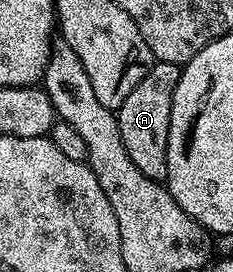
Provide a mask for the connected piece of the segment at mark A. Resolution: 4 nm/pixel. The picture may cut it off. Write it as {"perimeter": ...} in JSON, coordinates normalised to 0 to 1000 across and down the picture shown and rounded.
{"perimeter":[[[661,224],[631,279],[579,309],[579,327],[545,349],[545,368],[494,408],[511,456],[511,500],[528,500],[528,544],[562,574],[579,618],[648,662],[704,673],[717,647],[717,515],[734,456],[734,382],[751,324],[768,309],[781,246],[751,228]]]}

